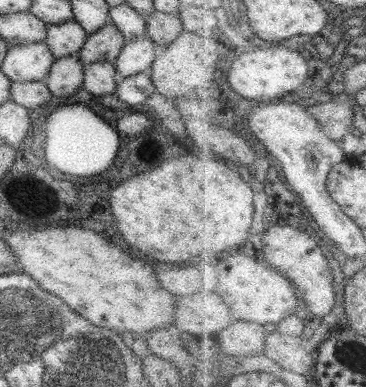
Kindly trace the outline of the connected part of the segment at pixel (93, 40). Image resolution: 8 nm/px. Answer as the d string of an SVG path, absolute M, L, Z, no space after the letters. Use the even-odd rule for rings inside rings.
M112 23L105 24L100 30L87 35L82 49L76 55L83 65L102 61L112 63L124 44L124 38L118 29Z

